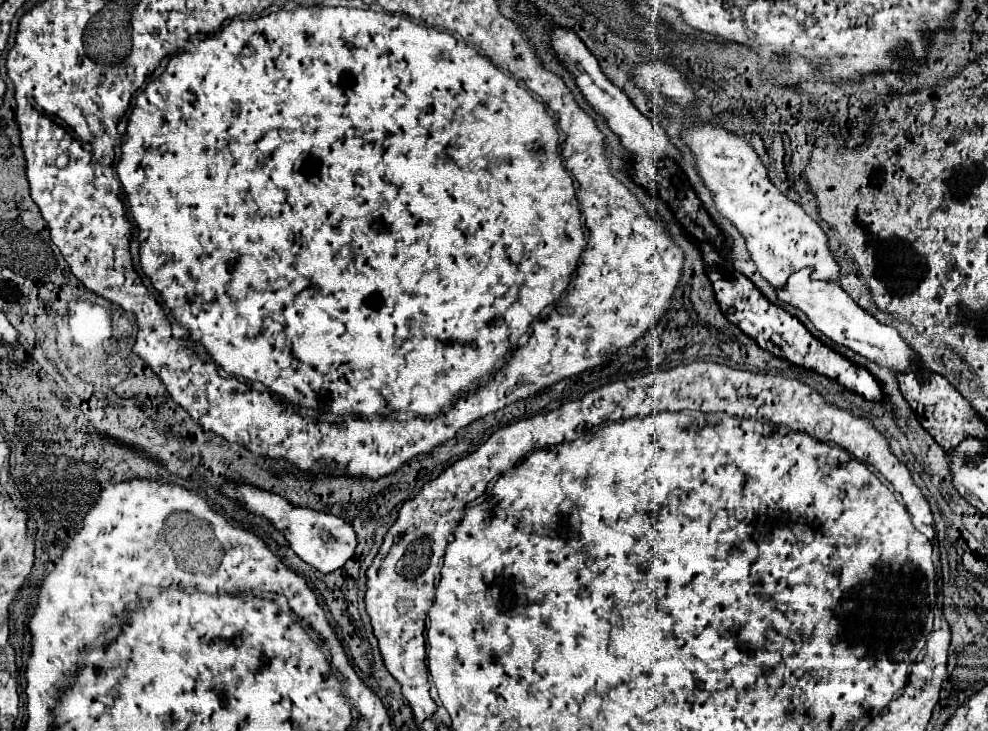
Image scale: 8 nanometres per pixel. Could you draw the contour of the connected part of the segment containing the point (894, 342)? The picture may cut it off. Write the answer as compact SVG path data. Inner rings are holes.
M802 269L802 271L788 277L786 287L782 291L778 291L778 297L784 303L790 303L790 305L798 307L800 311L804 311L808 315L808 319L812 321L812 325L820 333L830 337L834 343L844 345L844 347L868 357L870 361L890 369L896 375L910 373L910 371L918 373L920 383L924 385L926 375L928 375L928 367L924 365L922 357L900 337L900 333L894 327L876 321L870 313L866 313L866 309L856 305L842 291L842 287L838 283L834 283L834 281L814 281L814 279L810 279L810 269Z

